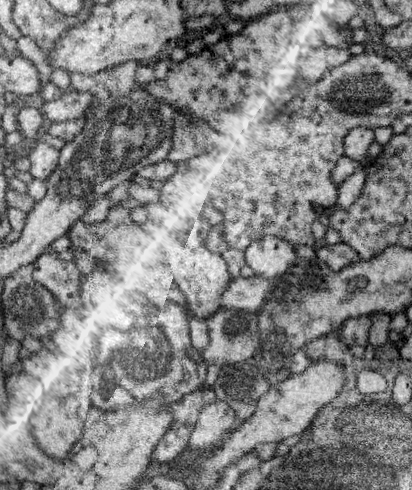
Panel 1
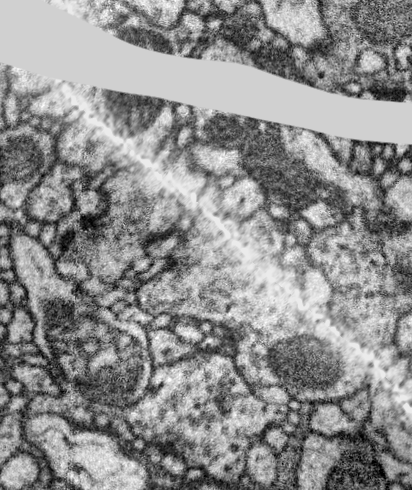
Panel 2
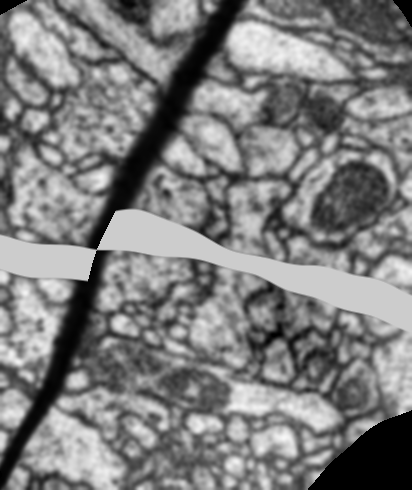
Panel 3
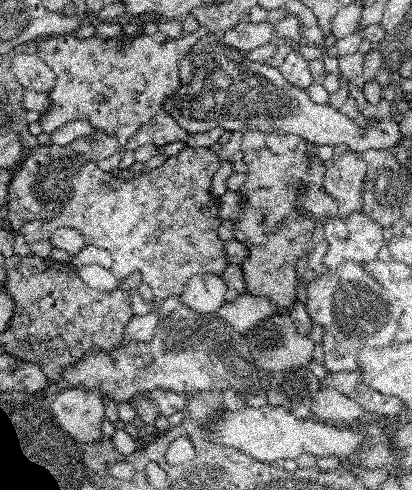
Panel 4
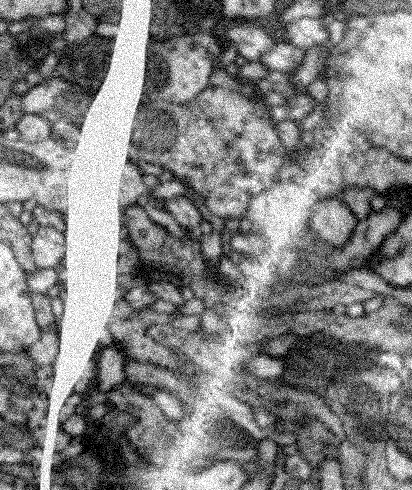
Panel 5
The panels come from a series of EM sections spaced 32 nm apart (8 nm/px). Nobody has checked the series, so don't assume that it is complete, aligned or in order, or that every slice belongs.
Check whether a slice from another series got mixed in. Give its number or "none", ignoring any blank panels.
5

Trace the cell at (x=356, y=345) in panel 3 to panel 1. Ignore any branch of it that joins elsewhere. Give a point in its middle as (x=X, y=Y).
(x=11, y=350)

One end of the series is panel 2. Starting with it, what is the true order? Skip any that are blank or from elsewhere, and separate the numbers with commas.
2, 4, 1, 3

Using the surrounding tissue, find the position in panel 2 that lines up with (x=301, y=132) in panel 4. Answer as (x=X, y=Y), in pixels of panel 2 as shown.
(x=54, y=271)

